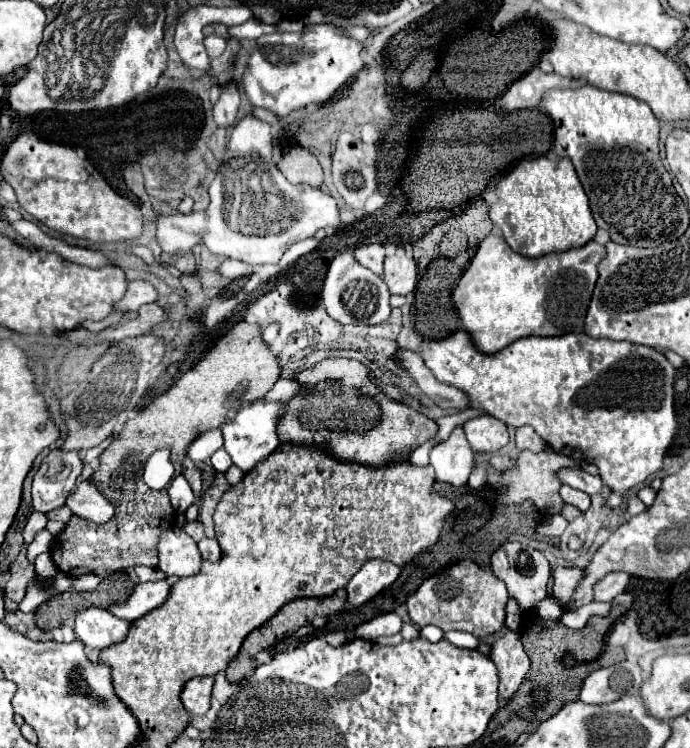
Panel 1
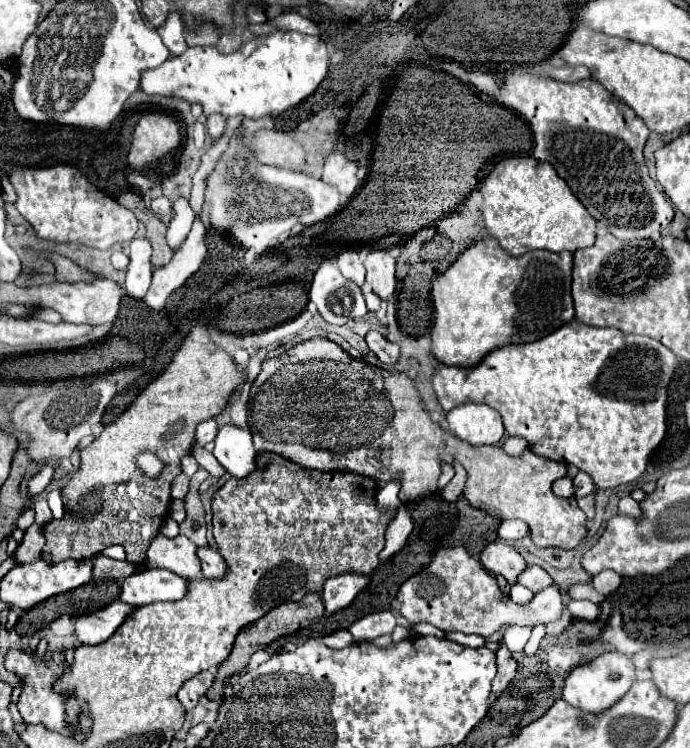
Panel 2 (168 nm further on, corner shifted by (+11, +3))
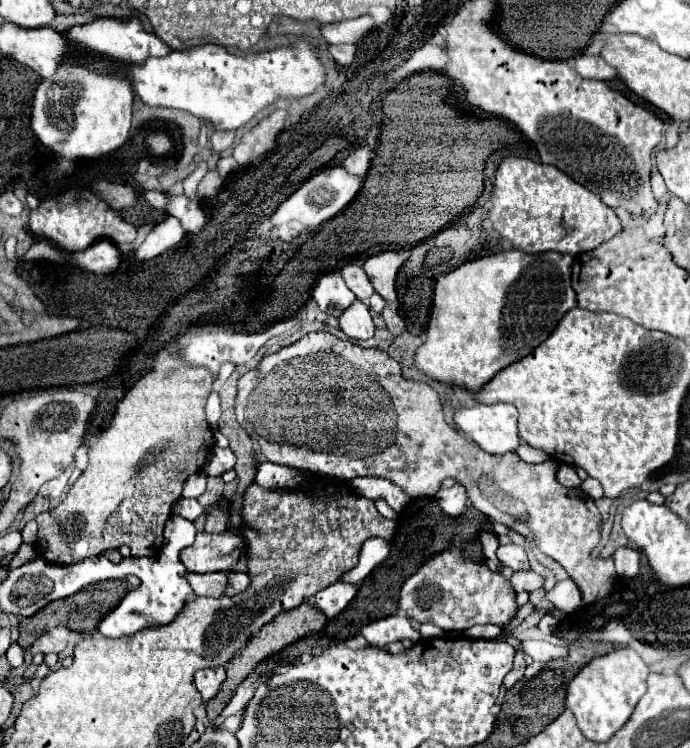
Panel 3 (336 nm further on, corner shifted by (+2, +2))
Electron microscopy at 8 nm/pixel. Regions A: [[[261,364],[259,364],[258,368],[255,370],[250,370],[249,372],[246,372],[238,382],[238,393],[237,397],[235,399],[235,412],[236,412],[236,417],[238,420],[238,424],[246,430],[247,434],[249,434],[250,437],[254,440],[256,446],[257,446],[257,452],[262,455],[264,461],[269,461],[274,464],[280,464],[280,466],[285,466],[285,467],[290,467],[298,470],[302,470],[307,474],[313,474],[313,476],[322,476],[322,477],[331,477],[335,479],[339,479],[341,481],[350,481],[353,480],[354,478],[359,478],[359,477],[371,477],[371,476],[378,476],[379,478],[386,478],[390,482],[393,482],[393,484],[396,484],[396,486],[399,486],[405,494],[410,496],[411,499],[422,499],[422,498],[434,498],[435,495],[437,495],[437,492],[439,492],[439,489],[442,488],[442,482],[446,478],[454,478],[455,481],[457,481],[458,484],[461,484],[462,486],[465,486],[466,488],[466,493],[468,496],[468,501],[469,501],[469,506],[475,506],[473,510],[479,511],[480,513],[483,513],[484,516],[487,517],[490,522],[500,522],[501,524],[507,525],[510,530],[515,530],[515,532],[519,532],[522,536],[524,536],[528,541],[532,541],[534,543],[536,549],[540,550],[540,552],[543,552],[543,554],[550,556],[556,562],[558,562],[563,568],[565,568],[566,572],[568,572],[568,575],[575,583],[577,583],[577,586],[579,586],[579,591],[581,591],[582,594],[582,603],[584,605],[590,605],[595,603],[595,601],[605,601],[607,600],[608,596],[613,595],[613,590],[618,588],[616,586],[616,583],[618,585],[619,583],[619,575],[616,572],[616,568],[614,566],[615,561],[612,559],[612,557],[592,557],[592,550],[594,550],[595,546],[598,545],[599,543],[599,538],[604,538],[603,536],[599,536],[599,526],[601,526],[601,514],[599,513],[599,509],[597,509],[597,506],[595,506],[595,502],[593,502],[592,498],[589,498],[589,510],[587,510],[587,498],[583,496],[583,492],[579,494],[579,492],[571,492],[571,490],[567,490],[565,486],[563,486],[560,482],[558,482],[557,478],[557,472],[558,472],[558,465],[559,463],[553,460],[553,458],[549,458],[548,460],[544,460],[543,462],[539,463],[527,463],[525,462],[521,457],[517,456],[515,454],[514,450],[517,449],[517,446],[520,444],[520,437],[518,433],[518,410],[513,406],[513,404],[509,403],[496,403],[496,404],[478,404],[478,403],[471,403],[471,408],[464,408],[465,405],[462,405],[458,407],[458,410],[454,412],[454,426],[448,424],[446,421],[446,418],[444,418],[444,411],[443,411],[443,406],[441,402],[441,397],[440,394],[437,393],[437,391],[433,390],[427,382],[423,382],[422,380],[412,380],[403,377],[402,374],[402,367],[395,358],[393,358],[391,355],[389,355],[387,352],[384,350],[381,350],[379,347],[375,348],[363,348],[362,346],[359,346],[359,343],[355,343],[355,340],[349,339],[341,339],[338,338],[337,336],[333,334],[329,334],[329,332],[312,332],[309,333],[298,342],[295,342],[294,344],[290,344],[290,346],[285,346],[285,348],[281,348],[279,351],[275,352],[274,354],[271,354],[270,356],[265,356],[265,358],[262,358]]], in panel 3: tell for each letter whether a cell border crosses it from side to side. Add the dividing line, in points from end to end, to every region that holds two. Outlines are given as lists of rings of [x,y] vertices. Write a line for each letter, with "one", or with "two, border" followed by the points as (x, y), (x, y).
A: two, border (454, 426), (486, 451), (495, 454), (506, 451), (513, 452)

